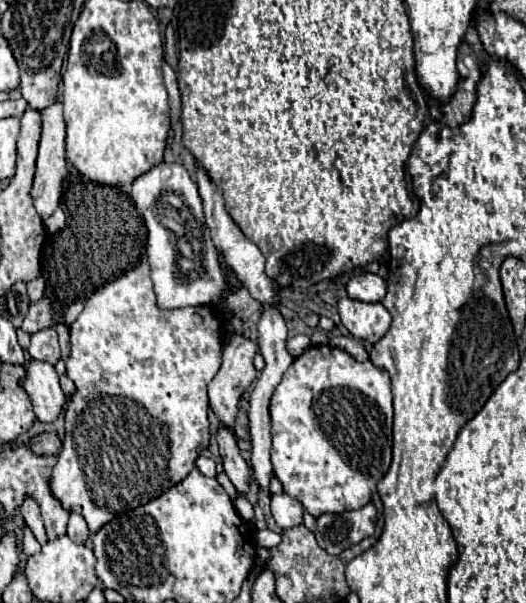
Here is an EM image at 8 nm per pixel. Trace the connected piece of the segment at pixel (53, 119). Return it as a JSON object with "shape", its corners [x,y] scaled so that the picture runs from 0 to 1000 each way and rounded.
{"shape":[[[103,166],[91,179],[80,182],[80,229],[72,242],[72,262],[68,262],[68,289],[57,312],[57,328],[65,335],[68,352],[87,362],[110,345],[110,315],[118,315],[118,299],[129,294],[124,257],[125,209],[118,192],[118,169]]]}

